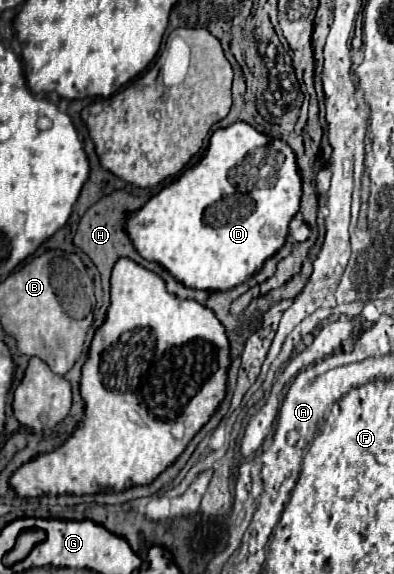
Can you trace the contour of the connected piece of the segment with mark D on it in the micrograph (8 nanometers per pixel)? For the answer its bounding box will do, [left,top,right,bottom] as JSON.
[125,121,301,291]

